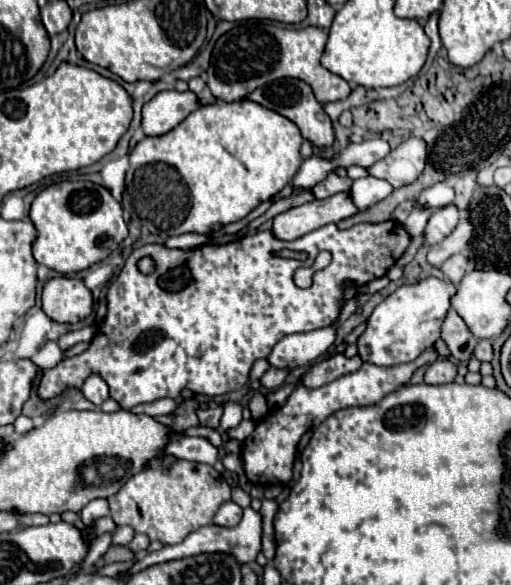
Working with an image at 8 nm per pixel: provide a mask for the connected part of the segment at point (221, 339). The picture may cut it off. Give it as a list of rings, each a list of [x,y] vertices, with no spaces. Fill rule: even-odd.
[[[381,222],[381,224],[357,224],[349,230],[339,230],[335,224],[327,224],[323,228],[313,230],[313,234],[305,234],[305,238],[297,238],[297,242],[277,242],[269,230],[257,232],[253,236],[245,236],[241,240],[213,246],[205,244],[193,250],[189,254],[189,268],[193,270],[193,286],[187,286],[185,290],[177,294],[169,294],[157,286],[157,278],[169,270],[169,266],[177,266],[181,258],[185,258],[183,250],[171,250],[163,244],[147,244],[137,248],[123,266],[117,280],[111,284],[107,292],[109,310],[105,316],[103,326],[99,328],[99,334],[91,340],[91,346],[87,352],[65,358],[51,370],[43,370],[43,376],[39,380],[39,396],[43,400],[59,396],[67,388],[81,388],[85,378],[91,372],[101,374],[105,382],[109,384],[111,398],[121,404],[123,410],[129,410],[137,404],[147,404],[157,398],[173,398],[181,400],[179,392],[181,388],[189,388],[195,394],[205,396],[221,396],[231,390],[239,390],[249,382],[249,370],[255,360],[267,358],[271,348],[287,334],[293,332],[311,332],[317,328],[331,326],[341,310],[343,304],[343,284],[355,282],[357,286],[367,284],[379,276],[383,276],[397,258],[403,256],[403,252],[409,246],[409,234],[399,226],[397,222]],[[321,250],[331,252],[331,262],[323,270],[313,274],[313,286],[311,288],[299,288],[293,282],[293,274],[301,266],[311,266],[315,262],[315,256]],[[275,252],[303,252],[305,258],[281,258],[273,256]],[[141,258],[151,258],[155,264],[155,270],[151,274],[141,274],[137,268],[137,262]]]

